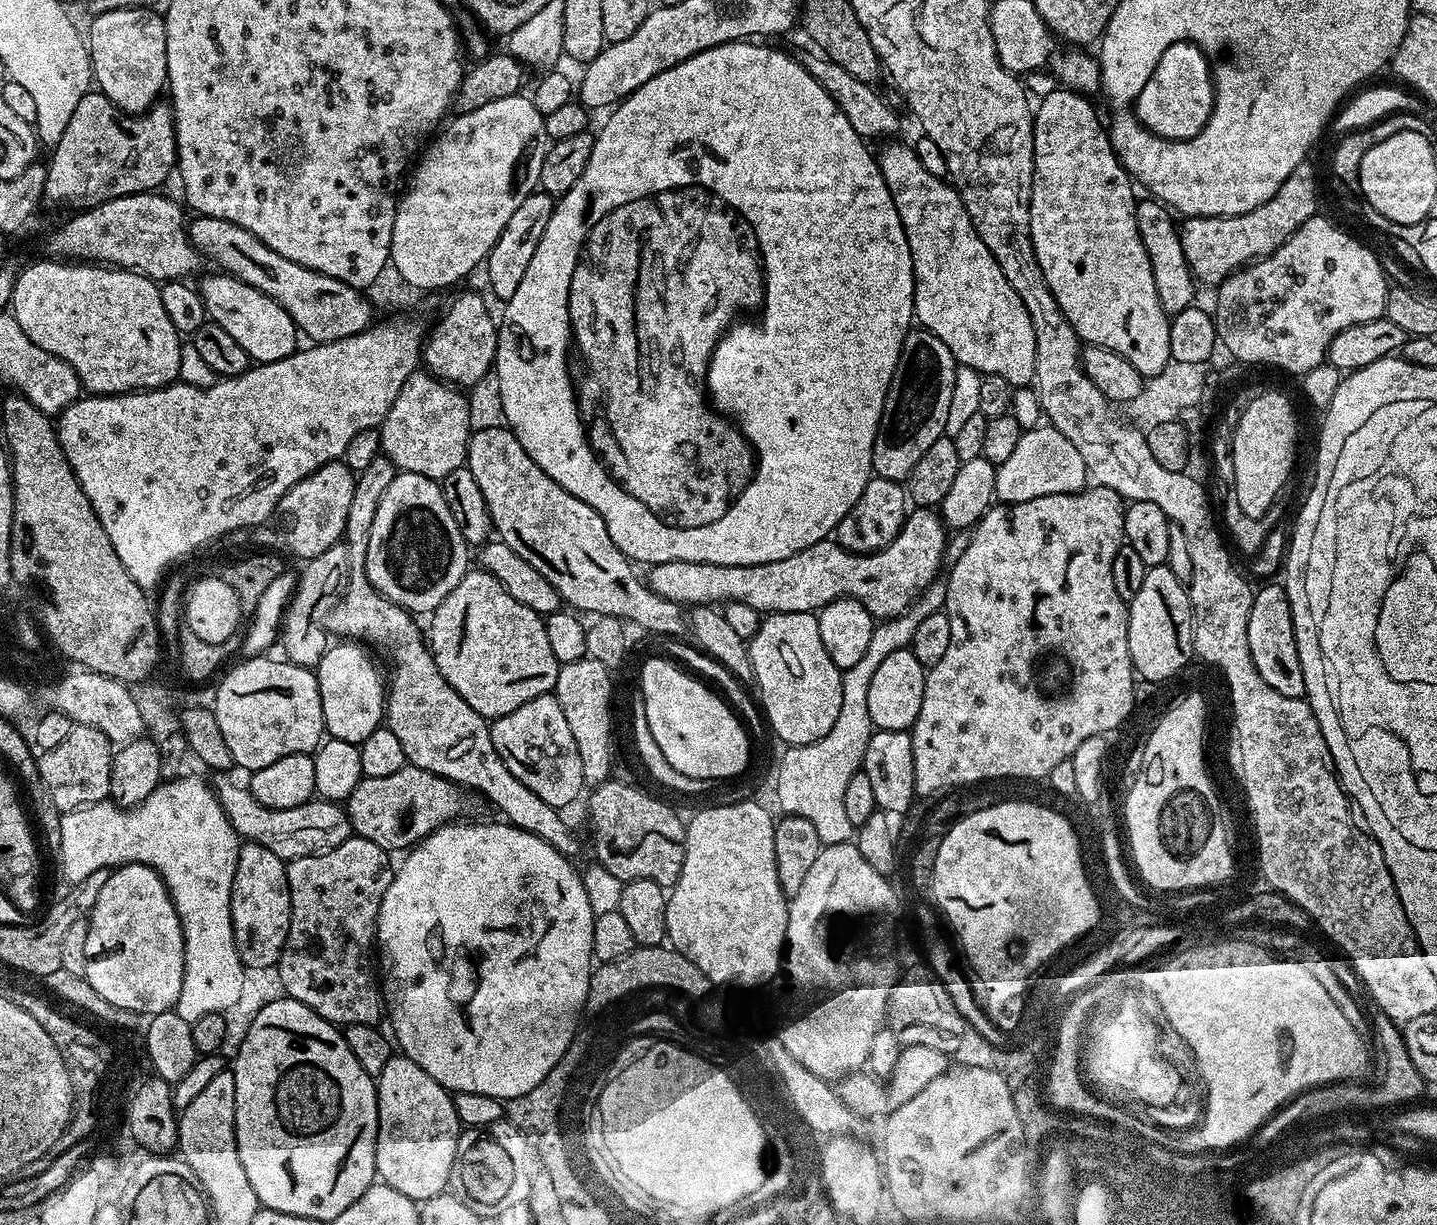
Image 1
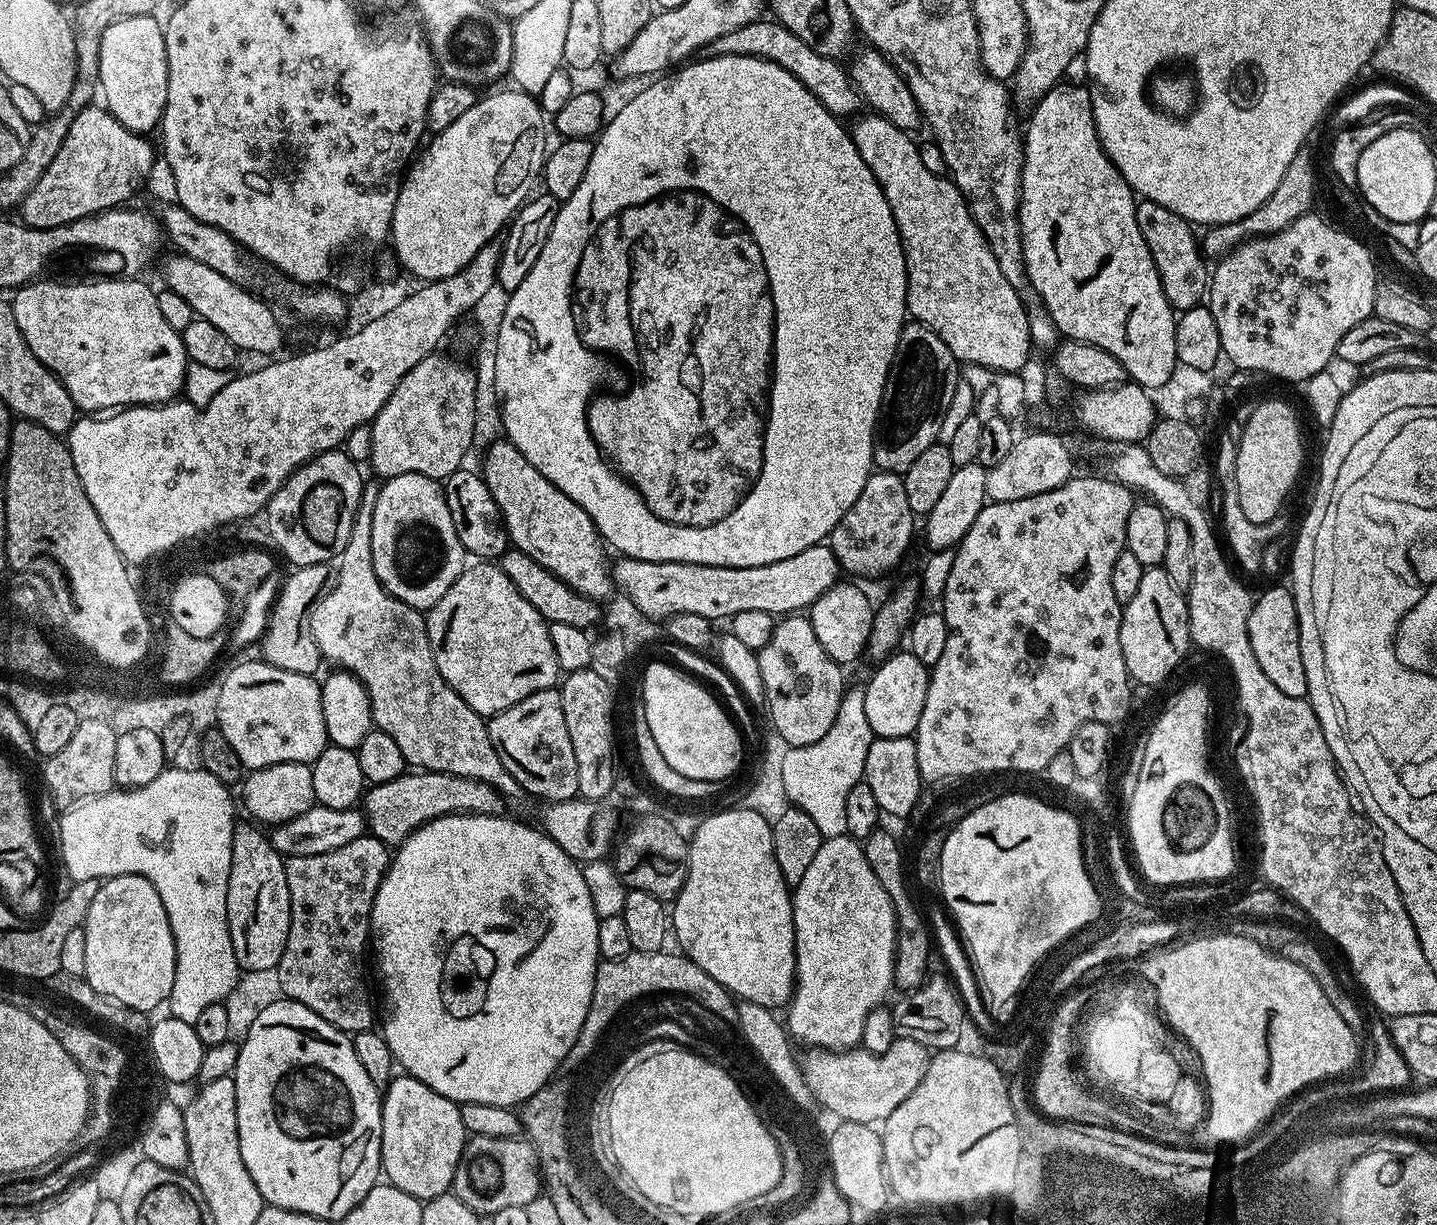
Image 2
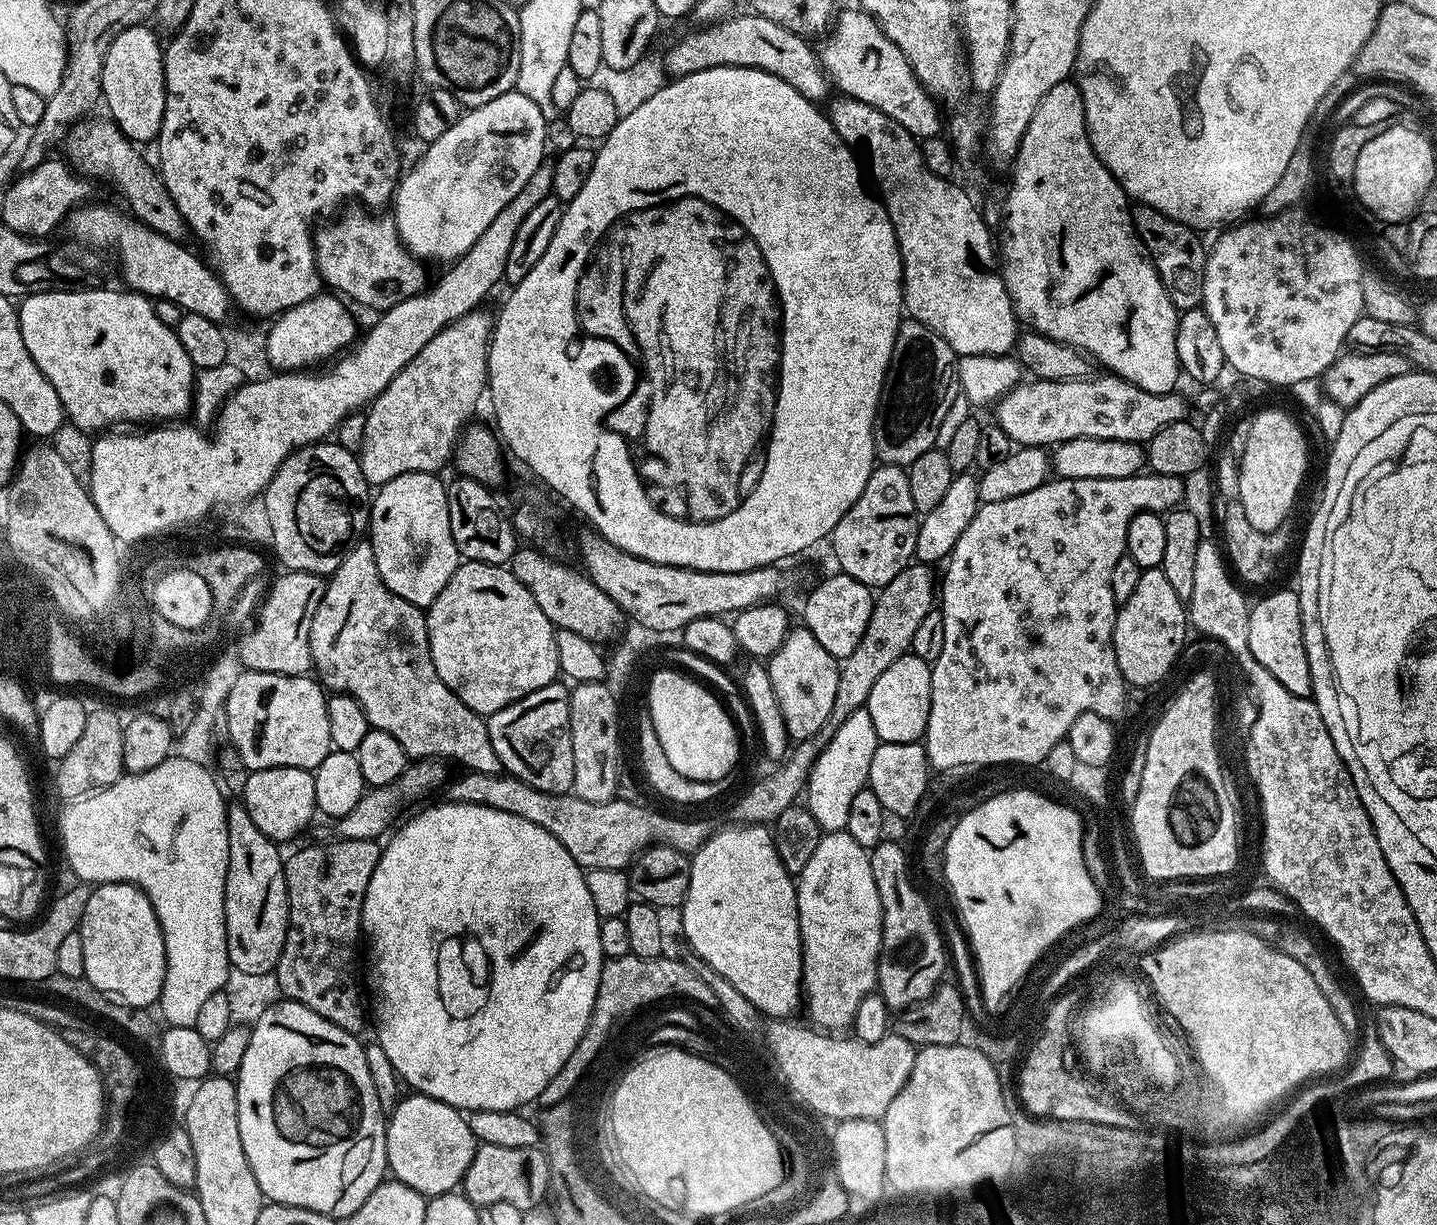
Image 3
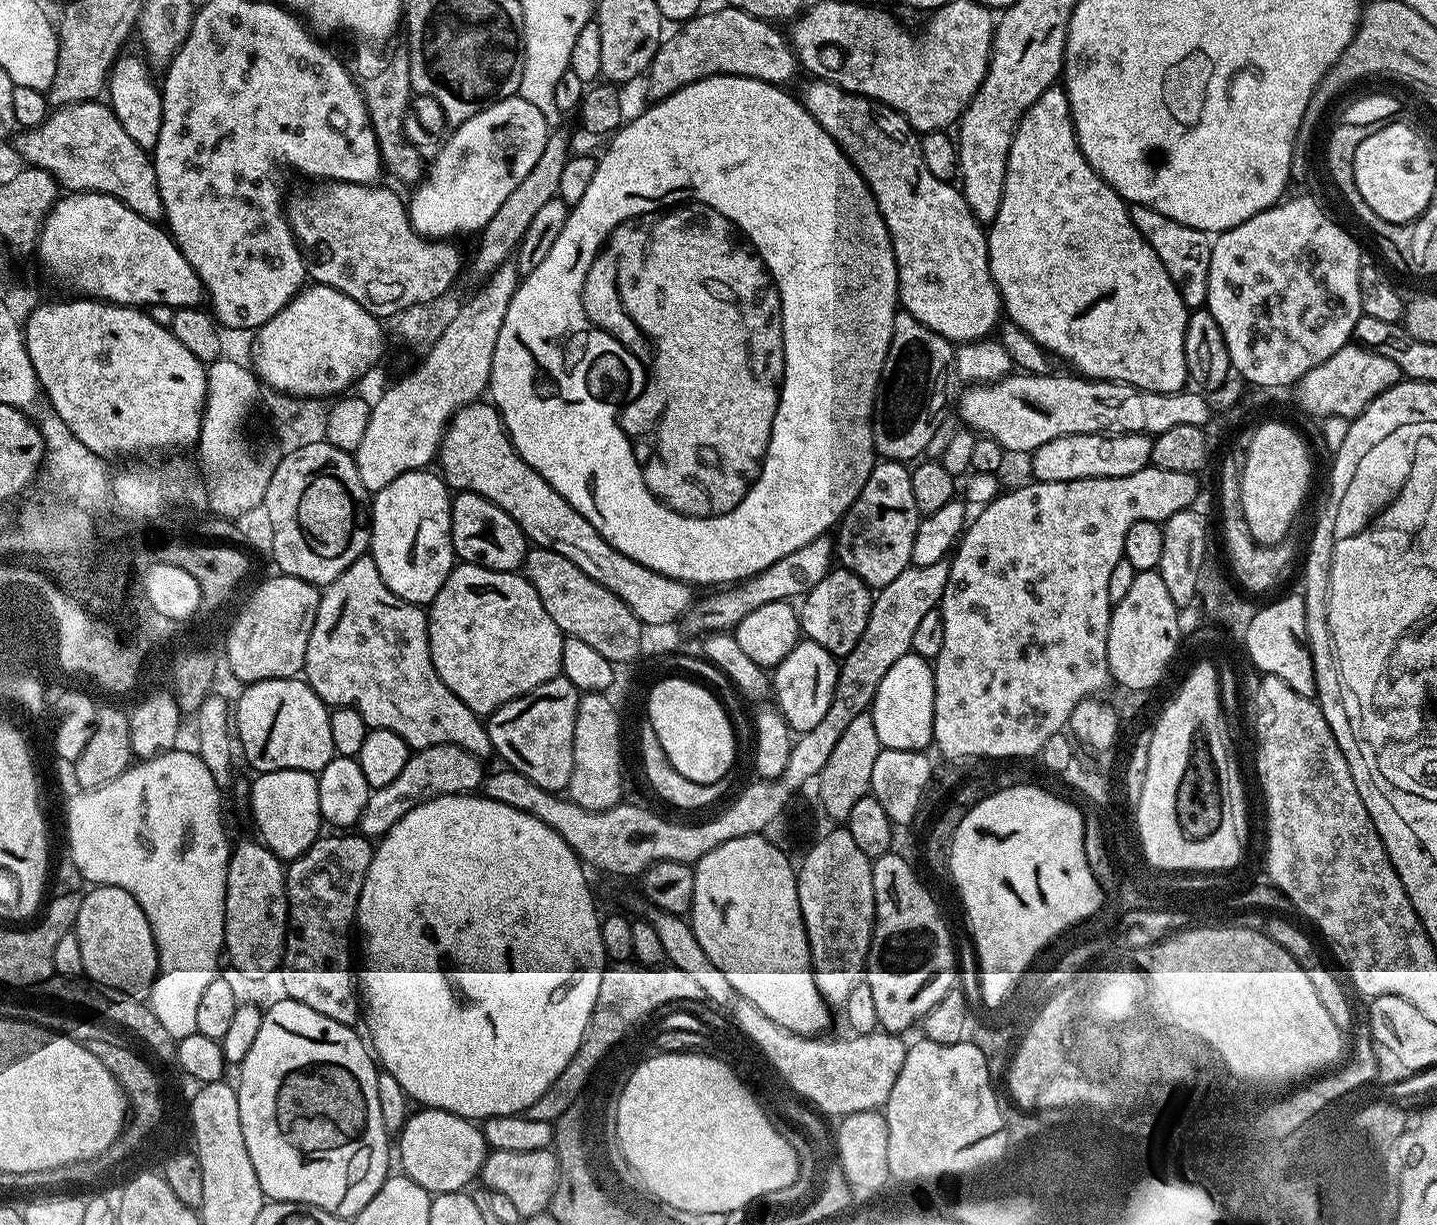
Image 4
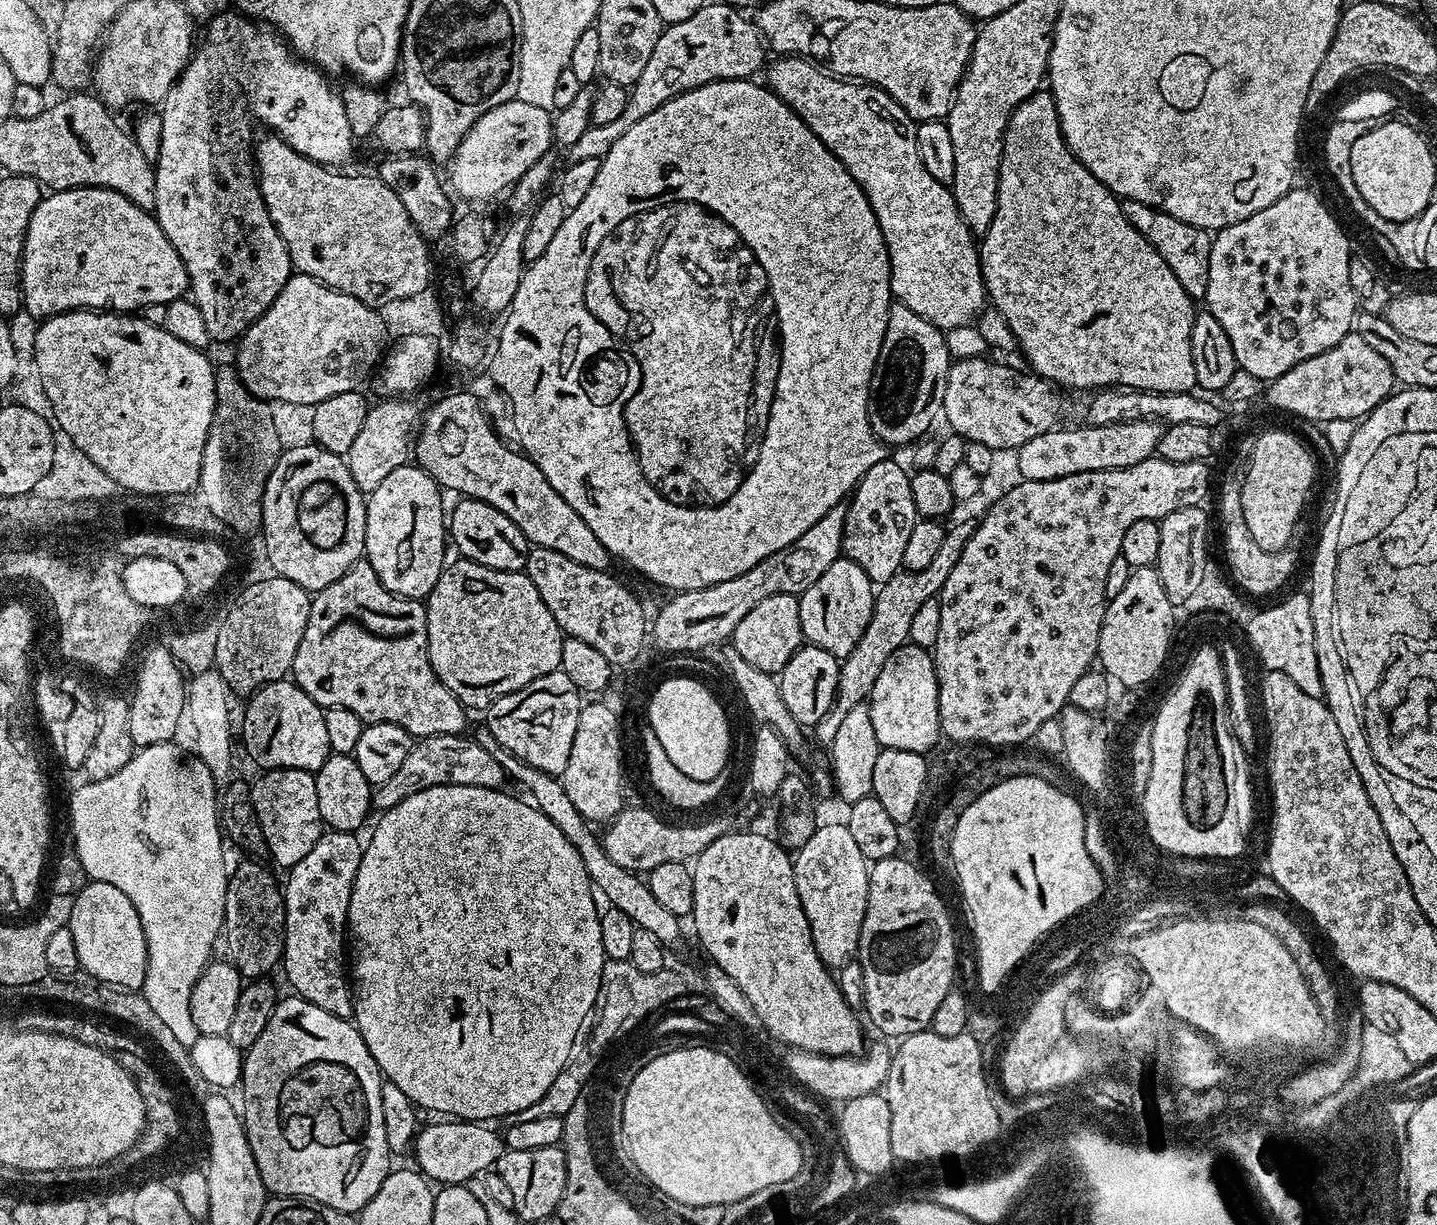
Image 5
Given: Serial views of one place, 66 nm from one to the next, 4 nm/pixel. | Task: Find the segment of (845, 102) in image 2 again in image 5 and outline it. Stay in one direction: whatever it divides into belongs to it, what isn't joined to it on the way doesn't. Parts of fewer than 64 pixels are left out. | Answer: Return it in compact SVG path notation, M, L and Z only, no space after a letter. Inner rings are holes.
M705 3L686 22L667 25L663 29L658 43L652 51L650 61L646 63L642 74L631 86L629 98L622 116L613 123L592 125L578 142L568 149L569 161L576 163L582 160L601 159L613 148L614 142L637 125L639 121L671 102L676 97L683 96L693 89L706 87L707 84L719 84L726 80L742 80L751 77L751 72L756 72L764 64L763 43L747 44L742 33L736 29L732 21L733 9L727 3Z

